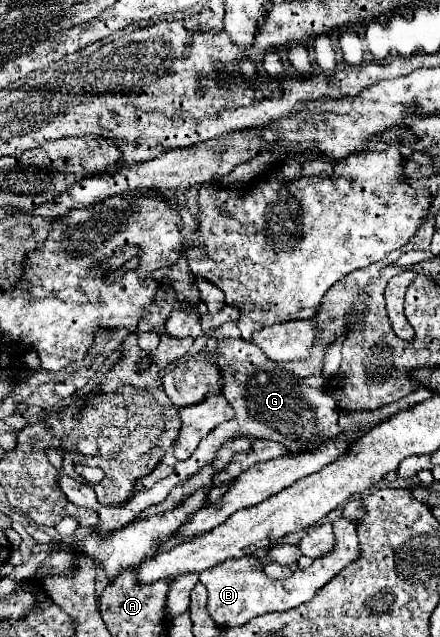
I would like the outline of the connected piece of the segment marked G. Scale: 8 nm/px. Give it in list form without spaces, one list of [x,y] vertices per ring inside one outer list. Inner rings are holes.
[[[208,339],[208,343],[202,347],[202,353],[210,361],[218,361],[216,365],[220,365],[220,377],[224,381],[222,393],[234,407],[236,415],[234,419],[212,429],[200,441],[190,459],[176,465],[176,473],[182,477],[182,481],[214,463],[218,449],[236,437],[264,437],[282,443],[290,453],[300,453],[304,449],[316,449],[320,441],[336,439],[336,435],[341,432],[338,427],[340,409],[336,409],[336,401],[332,401],[332,397],[328,397],[328,393],[322,389],[308,387],[284,365],[268,359],[260,347],[244,339]]]

